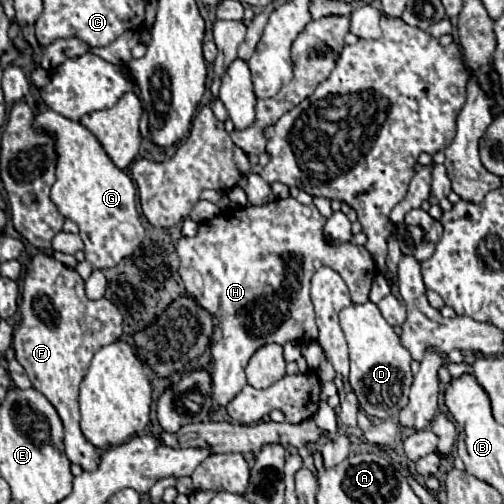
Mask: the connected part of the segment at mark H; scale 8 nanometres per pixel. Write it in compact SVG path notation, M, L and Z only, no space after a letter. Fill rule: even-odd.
M277 198L263 206L247 206L241 210L221 210L207 222L199 224L199 230L191 238L181 238L177 244L179 274L185 282L185 290L213 316L213 408L227 406L227 402L239 394L247 384L245 366L253 352L265 344L287 344L287 342L313 342L317 338L315 310L307 304L307 286L311 276L321 268L333 268L347 284L355 304L365 304L369 300L371 282L377 274L371 254L363 246L329 244L323 236L325 218L319 214L315 204L303 206L295 198Z

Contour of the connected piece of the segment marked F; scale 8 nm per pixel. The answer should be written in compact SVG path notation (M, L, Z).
M43 252L35 254L27 264L19 312L21 324L13 332L15 356L25 368L33 388L37 388L59 412L65 426L67 458L83 470L95 470L99 456L79 428L79 384L87 374L93 354L119 340L123 318L107 298L99 302L89 300L85 296L83 278Z

